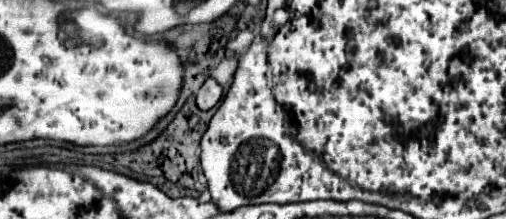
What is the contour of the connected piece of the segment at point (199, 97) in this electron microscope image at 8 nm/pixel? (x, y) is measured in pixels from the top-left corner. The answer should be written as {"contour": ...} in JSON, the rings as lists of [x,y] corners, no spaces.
{"contour":[[[210,77],[210,79],[204,81],[200,91],[196,93],[196,103],[198,103],[200,109],[210,109],[220,101],[220,97],[222,97],[222,87],[216,79]]]}

